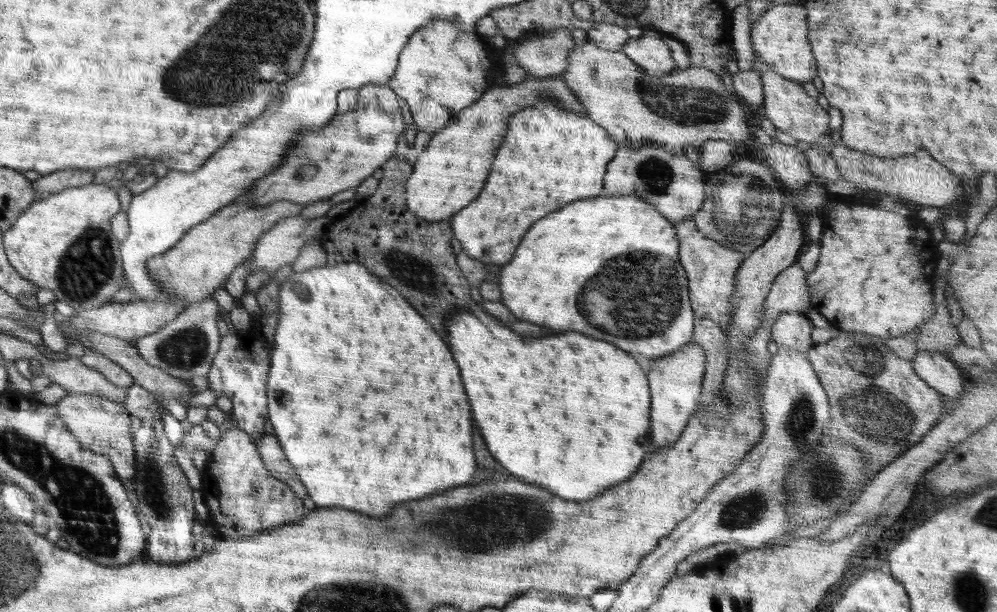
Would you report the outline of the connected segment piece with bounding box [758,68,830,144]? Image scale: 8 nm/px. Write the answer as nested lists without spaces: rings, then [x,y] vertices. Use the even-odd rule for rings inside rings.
[[[770,68],[766,72],[758,72],[758,74],[761,76],[763,86],[765,116],[776,129],[786,132],[797,141],[803,140],[810,144],[819,142],[823,136],[830,133],[828,111],[824,110],[814,97],[810,97],[806,93],[801,83],[781,77]]]

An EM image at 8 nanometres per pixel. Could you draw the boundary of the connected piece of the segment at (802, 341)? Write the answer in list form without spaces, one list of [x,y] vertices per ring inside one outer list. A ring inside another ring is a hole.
[[[786,312],[772,325],[771,340],[779,347],[808,351],[814,345],[810,338],[813,328],[806,314]]]

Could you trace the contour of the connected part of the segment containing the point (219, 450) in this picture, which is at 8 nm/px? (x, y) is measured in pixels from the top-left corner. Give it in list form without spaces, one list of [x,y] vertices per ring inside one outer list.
[[[235,423],[223,428],[221,439],[211,450],[206,466],[206,486],[202,488],[204,506],[208,509],[208,522],[214,529],[214,534],[222,538],[242,538],[242,536],[258,536],[266,530],[272,530],[292,522],[300,522],[305,518],[303,500],[280,479],[274,478],[266,470],[265,462],[255,447],[253,440],[244,430],[240,430]]]

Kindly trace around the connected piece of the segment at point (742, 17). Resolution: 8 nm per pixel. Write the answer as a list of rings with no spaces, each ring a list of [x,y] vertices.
[[[739,4],[732,11],[731,39],[740,71],[750,70],[754,64],[754,50],[750,40],[752,22],[749,20],[749,6]]]

